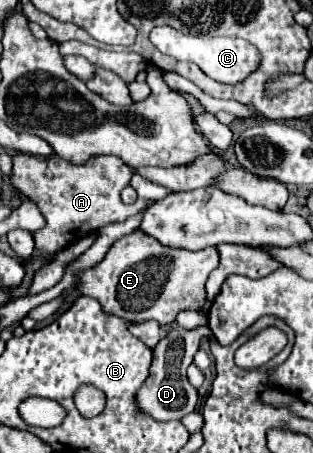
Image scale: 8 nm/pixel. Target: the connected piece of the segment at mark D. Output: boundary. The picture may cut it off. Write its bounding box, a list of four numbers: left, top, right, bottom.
[136,328,200,420]

